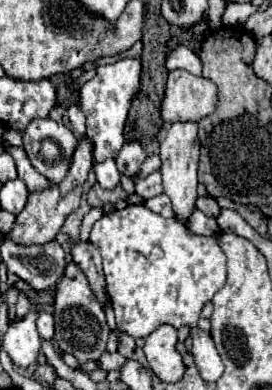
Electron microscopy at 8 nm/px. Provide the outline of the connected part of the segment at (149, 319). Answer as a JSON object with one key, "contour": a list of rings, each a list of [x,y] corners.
{"contour":[[[144,205],[102,215],[90,231],[90,241],[98,243],[104,259],[116,325],[134,339],[148,337],[164,323],[198,329],[202,307],[226,283],[226,255],[214,237],[194,235],[180,221],[164,219]]]}

